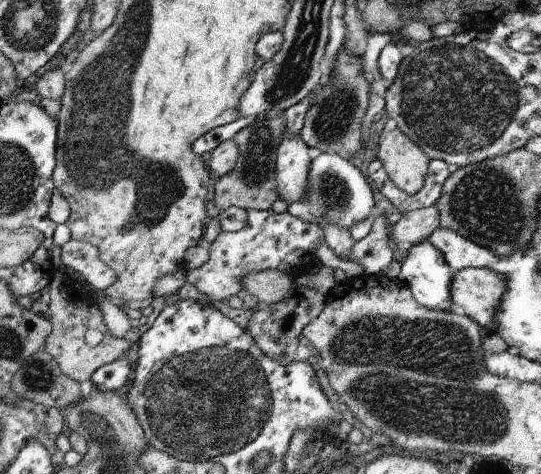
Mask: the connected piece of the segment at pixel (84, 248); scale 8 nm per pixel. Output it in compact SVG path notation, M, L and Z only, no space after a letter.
M69 239L62 246L61 260L65 268L81 274L99 291L109 288L117 280L117 273L101 260L97 248L85 241Z

